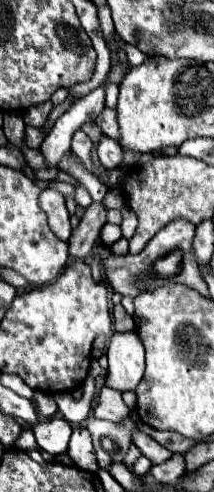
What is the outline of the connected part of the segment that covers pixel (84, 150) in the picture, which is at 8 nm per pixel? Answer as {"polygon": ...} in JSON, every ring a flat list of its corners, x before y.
{"polygon":[[78,130,78,132,74,134,74,138,72,138,72,152,74,152,76,156,80,156,82,162,84,162,84,166,86,166,86,170,92,172,90,150,92,150,92,140,90,140,82,130]]}

